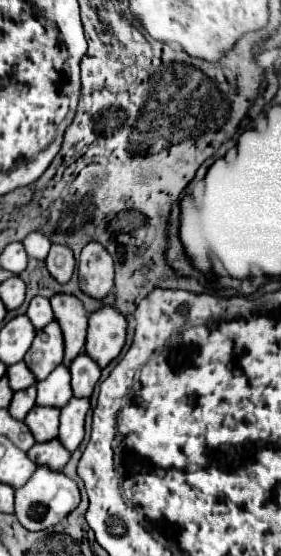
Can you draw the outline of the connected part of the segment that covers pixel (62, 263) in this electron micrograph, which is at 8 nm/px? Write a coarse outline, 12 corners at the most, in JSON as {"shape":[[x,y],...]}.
{"shape":[[52,244],[46,268],[58,282],[68,282],[76,268],[72,250]]}

